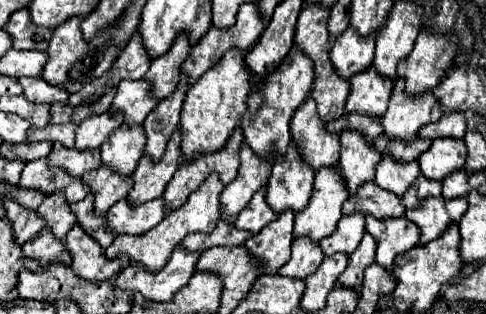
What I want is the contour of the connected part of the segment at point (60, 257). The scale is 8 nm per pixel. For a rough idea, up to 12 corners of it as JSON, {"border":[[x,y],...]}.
{"border":[[43,228],[21,250],[41,268],[71,264],[63,242]]}

